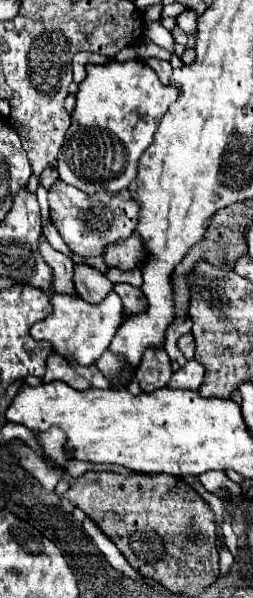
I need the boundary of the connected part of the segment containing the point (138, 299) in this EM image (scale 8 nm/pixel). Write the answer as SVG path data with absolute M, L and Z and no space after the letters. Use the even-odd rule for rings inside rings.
M116 284L114 292L122 298L124 308L128 312L134 314L134 312L142 312L146 308L146 298L144 298L144 294L142 294L140 288L134 288L130 284Z

